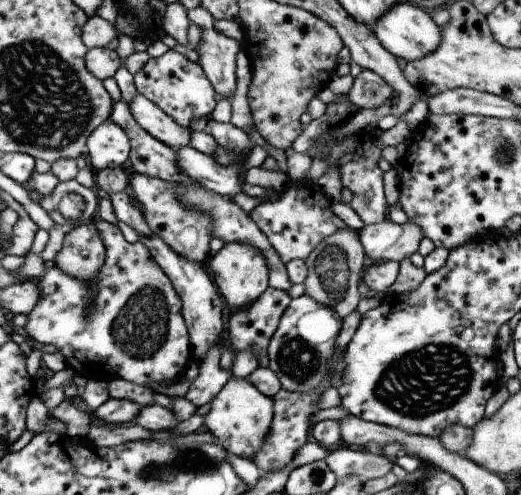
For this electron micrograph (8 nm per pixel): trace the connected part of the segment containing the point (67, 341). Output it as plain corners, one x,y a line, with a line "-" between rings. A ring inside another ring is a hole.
96,217
92,222
101,234
106,249
96,293
91,294
79,280
70,278
57,267
47,270
41,275
42,298
27,316
29,322
21,332
43,345
55,345
62,353
67,368
74,375
88,380
109,381
119,377
134,384
151,385
153,381
161,379
177,379
190,361
189,357
193,357
188,329
182,316
182,299
142,241
127,242
117,224
107,220

